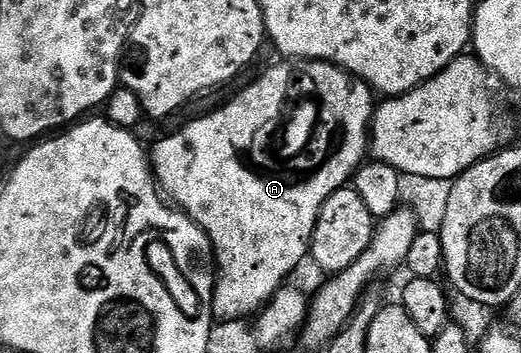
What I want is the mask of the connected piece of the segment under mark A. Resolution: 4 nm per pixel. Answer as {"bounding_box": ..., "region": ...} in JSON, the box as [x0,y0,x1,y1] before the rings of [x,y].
{"bounding_box":[152,60,375,322],"region":[[[294,60],[292,63],[281,64],[285,65],[271,66],[258,81],[251,82],[234,101],[219,106],[214,113],[183,126],[178,133],[173,133],[152,146],[157,152],[157,170],[166,187],[168,200],[172,201],[196,228],[202,229],[213,244],[215,265],[219,270],[213,287],[213,316],[218,322],[239,321],[249,319],[249,316],[252,318],[272,301],[273,296],[290,280],[299,261],[310,256],[309,245],[313,242],[315,223],[319,219],[323,203],[327,203],[327,199],[331,199],[331,195],[335,195],[337,189],[346,188],[352,182],[354,173],[361,168],[371,149],[375,93],[366,81],[347,72],[346,69],[340,69],[330,61]]]}

